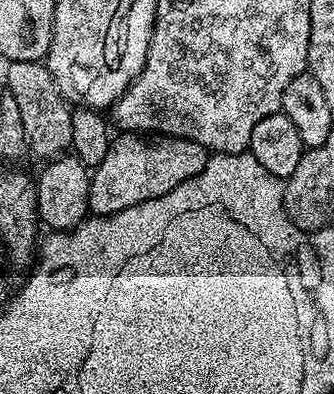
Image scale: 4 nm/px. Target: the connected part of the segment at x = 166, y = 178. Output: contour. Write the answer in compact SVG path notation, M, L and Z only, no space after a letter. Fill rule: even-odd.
M121 134L118 137L110 143L107 158L92 169L89 178L89 210L93 216L114 216L119 210L128 210L131 206L139 206L139 202L175 190L175 186L203 171L211 155L199 142L178 136Z

